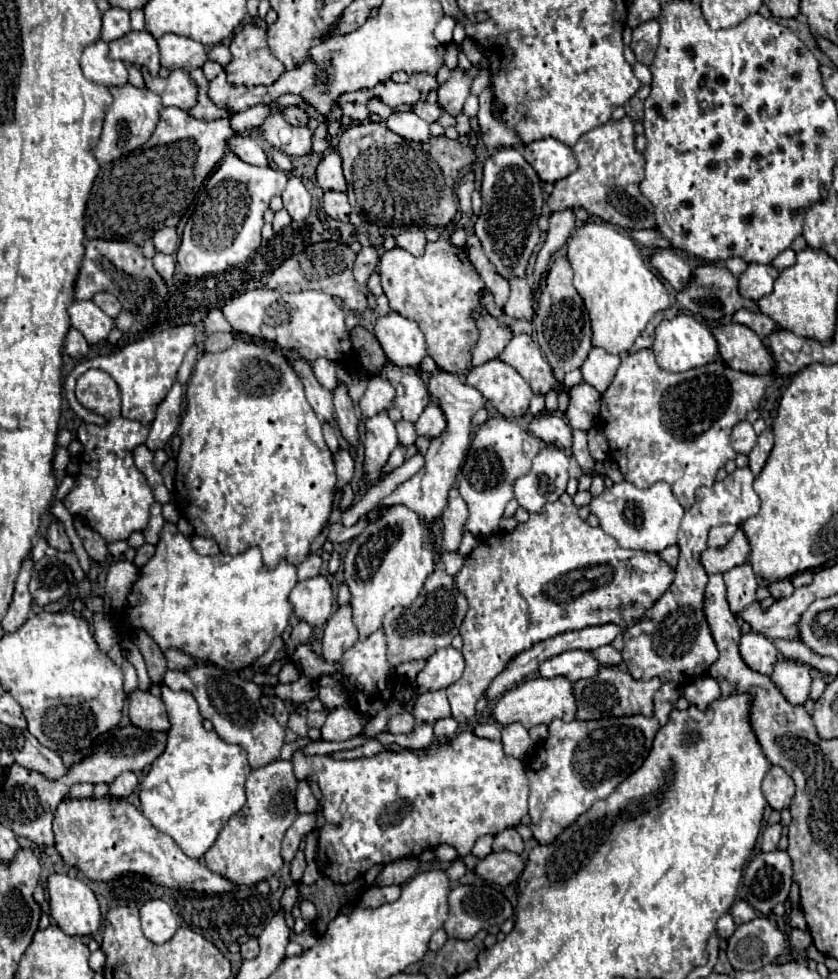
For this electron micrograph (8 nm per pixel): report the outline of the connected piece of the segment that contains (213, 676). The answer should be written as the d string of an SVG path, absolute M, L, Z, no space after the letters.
M202 665L190 671L166 671L164 685L168 685L172 691L190 691L198 701L202 717L214 725L214 731L224 741L246 749L252 769L260 769L260 765L268 765L268 761L276 761L280 757L280 749L284 745L284 727L262 709L262 687L254 681L230 675L216 669L216 665Z

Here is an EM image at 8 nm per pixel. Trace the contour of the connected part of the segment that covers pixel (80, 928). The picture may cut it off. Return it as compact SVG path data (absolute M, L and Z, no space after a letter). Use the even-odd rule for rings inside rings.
M66 873L48 877L50 915L66 935L92 935L100 927L100 907L94 891Z

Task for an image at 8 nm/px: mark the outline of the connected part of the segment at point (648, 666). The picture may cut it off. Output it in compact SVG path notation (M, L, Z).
M748 467L736 469L734 473L726 475L726 479L716 481L712 487L700 487L696 491L696 501L694 505L686 511L684 521L680 525L680 533L678 533L678 545L680 545L680 561L676 567L676 579L672 581L672 585L668 587L668 591L660 597L660 601L656 601L652 605L652 609L646 611L646 615L624 633L624 641L626 647L622 651L624 663L630 671L630 675L634 679L652 679L658 677L660 681L676 681L680 685L688 685L692 683L694 677L702 675L708 671L708 667L718 659L718 649L714 643L714 637L710 633L710 627L706 623L706 615L704 615L704 587L708 583L708 575L706 571L700 567L700 553L706 549L706 537L708 531L716 525L724 525L724 523L742 523L748 517L756 515L760 509L760 499L756 495L756 491L752 489L752 481L754 475Z

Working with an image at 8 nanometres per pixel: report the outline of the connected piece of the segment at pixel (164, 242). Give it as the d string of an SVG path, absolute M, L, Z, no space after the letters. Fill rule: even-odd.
M164 227L164 229L156 231L152 241L154 241L154 249L158 253L166 253L166 255L174 255L180 245L180 237L174 227Z

